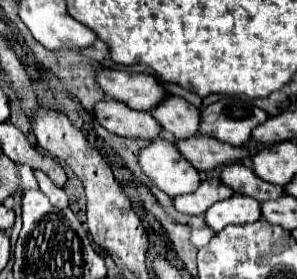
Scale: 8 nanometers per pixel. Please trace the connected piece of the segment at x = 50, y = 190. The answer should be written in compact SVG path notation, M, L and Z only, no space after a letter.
M36 170L34 174L36 174L36 180L38 180L38 184L40 184L40 190L50 198L50 202L52 202L56 208L66 208L66 206L68 206L68 196L66 196L66 192L64 192L62 188L58 188L50 178L46 178L44 172Z

